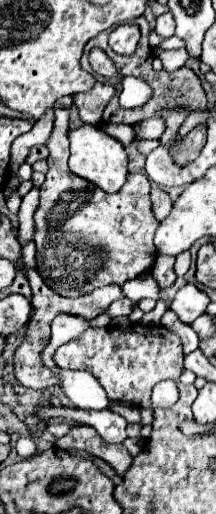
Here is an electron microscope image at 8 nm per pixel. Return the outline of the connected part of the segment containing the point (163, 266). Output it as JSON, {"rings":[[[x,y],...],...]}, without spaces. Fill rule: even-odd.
{"rings":[[[157,256],[157,262],[155,262],[155,268],[153,268],[153,278],[155,282],[159,284],[159,288],[167,288],[175,282],[175,270],[173,270],[173,264],[175,264],[175,258],[173,256]]]}

